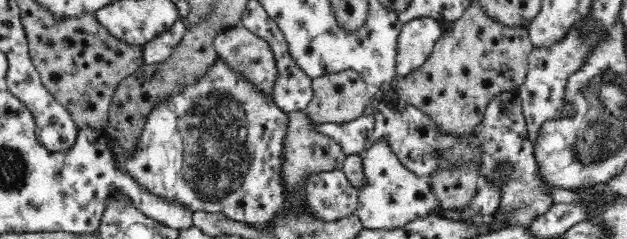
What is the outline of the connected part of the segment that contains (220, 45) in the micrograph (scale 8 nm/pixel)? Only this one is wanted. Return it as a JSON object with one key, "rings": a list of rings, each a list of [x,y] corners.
{"rings":[[[241,25],[233,26],[218,33],[215,49],[234,68],[247,72],[262,90],[271,94],[277,69],[271,49],[261,38]]]}

